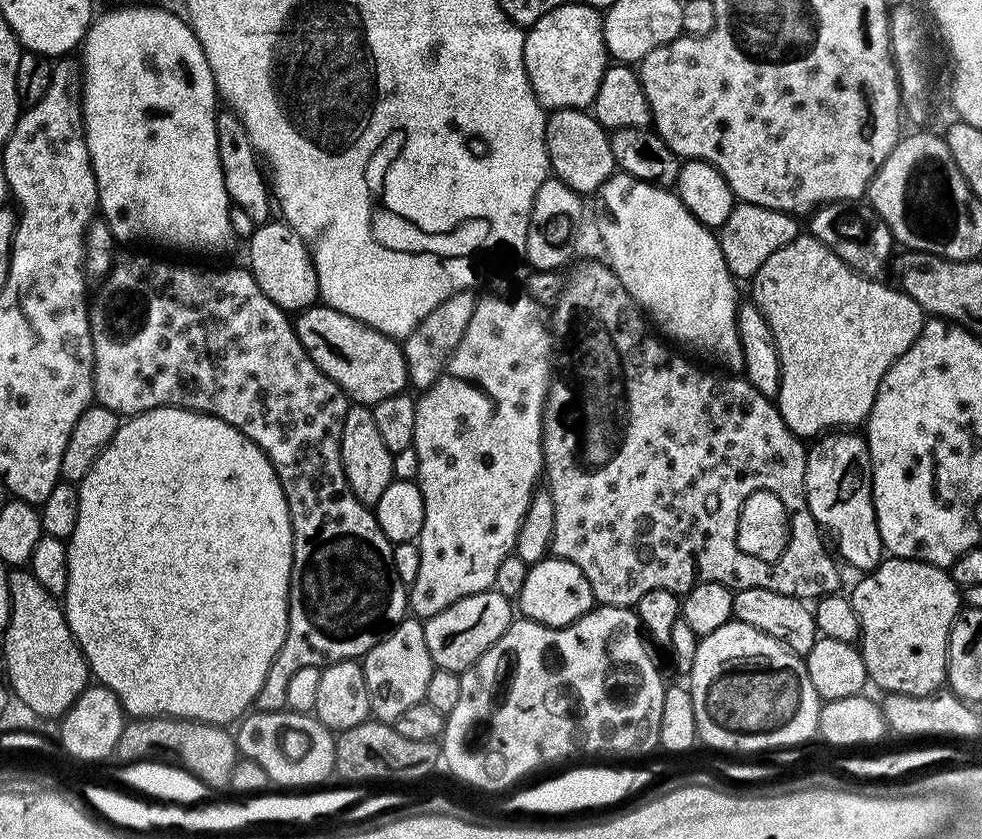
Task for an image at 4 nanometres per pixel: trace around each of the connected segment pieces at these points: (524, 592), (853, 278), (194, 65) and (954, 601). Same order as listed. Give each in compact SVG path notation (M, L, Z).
M545 558L529 567L526 578L520 587L518 597L518 612L525 620L533 620L539 624L545 624L551 628L565 628L567 624L573 624L578 618L582 618L594 606L590 582L586 582L586 574L574 566L569 560L557 560Z
M797 234L790 243L782 246L782 250L770 254L770 258L766 258L766 262L762 262L762 270L758 270L758 274L751 277L751 299L762 310L780 355L780 389L774 398L774 403L780 409L786 426L796 436L816 438L833 430L852 430L857 427L855 424L863 425L874 406L874 398L878 394L878 386L882 382L886 370L890 370L890 366L894 366L894 362L898 362L898 358L902 354L906 354L906 350L910 350L910 346L914 346L918 334L923 330L926 313L922 310L922 306L918 306L918 302L914 302L914 298L910 298L899 287L891 288L888 284L880 283L884 282L876 278L869 278L857 269L850 267L846 262L842 262L842 258L838 258L838 254L834 254L834 250L830 250L822 242L818 242L811 234Z
M128 4L125 8L112 8L93 19L84 36L82 45L82 67L84 69L84 133L86 146L90 150L90 162L98 190L98 212L109 224L115 239L149 240L152 244L165 244L168 248L181 248L184 252L224 252L234 243L230 226L230 210L226 186L222 178L222 166L218 162L218 134L216 117L218 115L218 93L212 77L206 54L194 34L191 24L183 15L175 16L164 8L152 4Z
M892 556L891 558L881 559L878 567L873 568L870 572L863 573L859 579L860 581L853 586L852 592L850 591L850 599L854 606L854 614L858 614L858 622L860 623L858 647L868 671L869 681L873 685L876 683L881 688L881 693L884 694L897 692L903 696L930 696L939 693L945 687L948 679L948 639L950 638L950 630L956 616L962 611L962 592L953 582L951 571L933 564L927 564L921 560L903 560L901 556Z

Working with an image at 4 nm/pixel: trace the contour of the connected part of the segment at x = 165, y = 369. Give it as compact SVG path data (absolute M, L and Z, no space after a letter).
M124 256L115 261L109 274L99 285L100 293L93 295L88 309L88 321L92 327L94 342L94 378L92 391L95 403L114 410L121 418L140 416L155 408L185 408L191 412L200 412L203 416L216 416L222 422L237 428L250 442L257 444L268 456L269 462L280 479L282 490L286 494L286 502L290 510L292 523L292 573L288 583L288 633L266 674L266 682L262 682L262 690L258 690L254 705L257 712L282 712L286 705L286 685L290 677L302 670L302 666L314 666L323 669L339 660L356 660L370 651L377 640L395 628L405 619L409 611L408 594L402 578L398 578L398 570L394 570L394 554L392 543L382 534L376 521L375 511L362 503L350 490L350 482L342 466L340 439L342 438L342 422L348 413L350 401L344 392L332 381L306 354L302 342L298 338L289 313L279 308L258 286L247 267L241 268L195 268L192 264L171 264L168 260L155 260L152 256Z

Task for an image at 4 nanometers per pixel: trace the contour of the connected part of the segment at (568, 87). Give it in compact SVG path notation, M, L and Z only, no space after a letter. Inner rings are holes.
M566 2L550 14L542 14L538 22L524 33L524 65L532 93L546 110L553 108L587 109L598 94L598 86L604 77L604 71L610 66L608 46L604 41L604 17L599 11L582 2Z

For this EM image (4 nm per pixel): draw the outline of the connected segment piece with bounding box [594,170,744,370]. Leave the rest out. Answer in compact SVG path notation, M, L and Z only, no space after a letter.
M619 170L613 172L612 177L595 193L594 200L596 228L600 231L600 240L604 243L605 250L608 251L610 267L641 309L650 316L652 312L654 324L656 319L655 327L665 337L673 336L678 343L689 344L690 347L713 356L718 363L725 364L720 365L725 369L739 369L743 365L744 355L736 319L742 297L736 289L737 277L729 270L722 254L717 233L698 222L698 218L690 214L690 210L680 201L675 191L642 182Z

